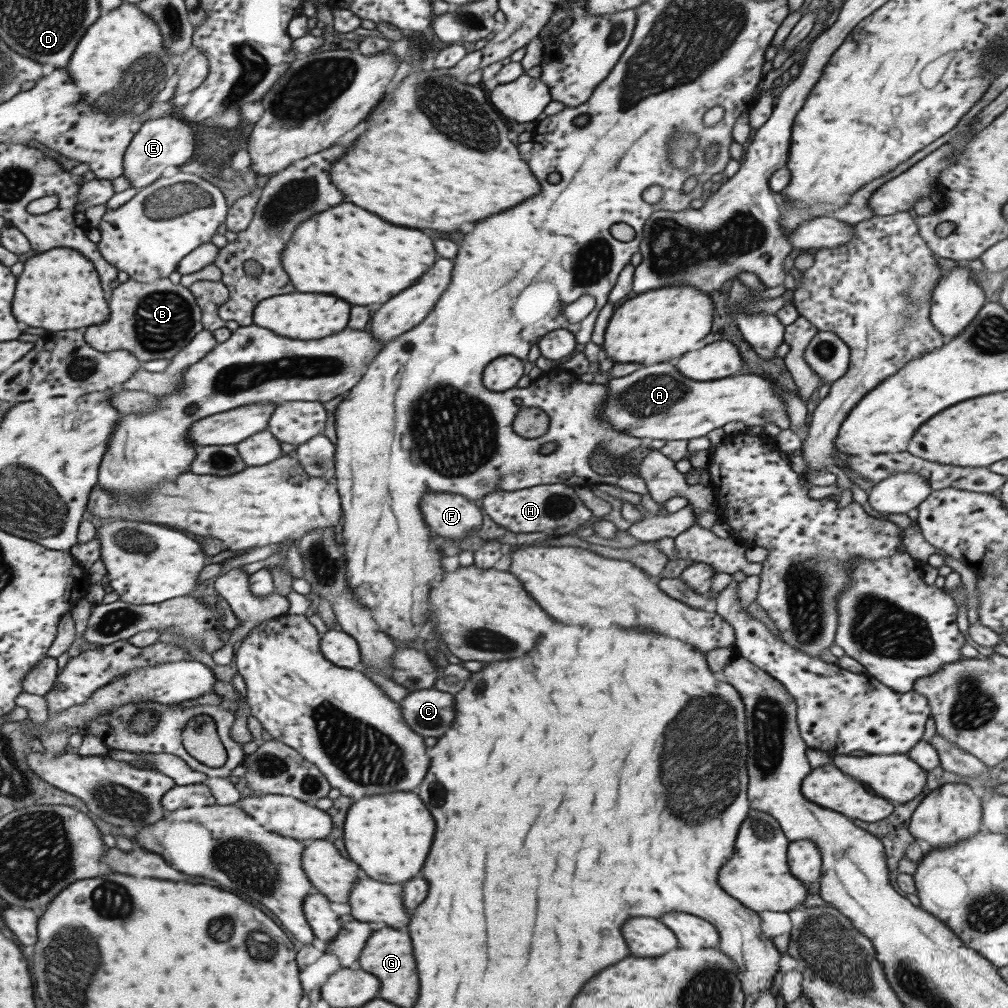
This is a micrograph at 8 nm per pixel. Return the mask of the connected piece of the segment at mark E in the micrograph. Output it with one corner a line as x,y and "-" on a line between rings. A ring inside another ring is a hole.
174,117
147,119
129,141
123,152
123,172
130,187
143,188
161,177
166,166
180,167
187,162
193,152
194,125

